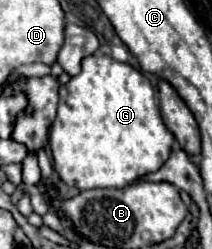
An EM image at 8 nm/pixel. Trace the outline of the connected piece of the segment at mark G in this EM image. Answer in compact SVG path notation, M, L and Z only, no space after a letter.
M92 54L92 56L86 56L82 60L82 72L78 76L72 76L70 82L66 86L60 86L60 102L58 102L58 114L56 114L56 120L52 122L50 126L50 150L52 150L52 160L54 160L54 170L58 172L58 176L62 178L62 182L66 182L68 186L76 186L78 190L90 190L90 188L126 188L126 186L132 186L136 184L142 176L146 174L152 174L154 170L158 170L166 158L170 156L170 150L172 150L172 144L174 144L174 134L170 134L170 130L164 126L162 118L160 118L160 110L158 110L158 102L156 102L156 96L154 96L154 88L150 84L150 80L138 72L136 68L132 68L130 64L122 64L122 62L116 62L112 56L98 56L98 54Z

